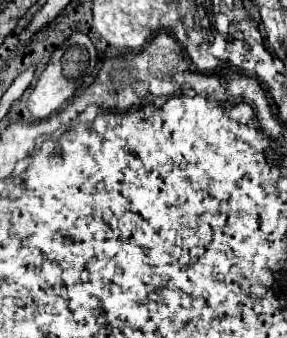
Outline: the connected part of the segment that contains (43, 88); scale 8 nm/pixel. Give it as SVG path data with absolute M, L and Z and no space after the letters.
M56 49L50 63L42 71L40 79L30 91L28 97L28 111L32 119L48 119L52 113L60 111L62 105L76 95L82 83L74 79L66 79L62 75L62 49Z

